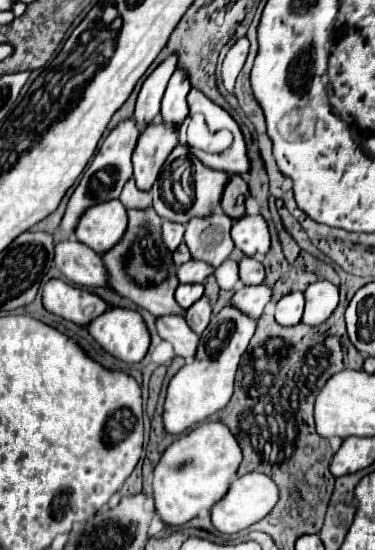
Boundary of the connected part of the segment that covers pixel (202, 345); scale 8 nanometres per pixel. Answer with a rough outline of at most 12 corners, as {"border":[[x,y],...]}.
{"border":[[231,305],[167,387],[163,427],[181,435],[221,411],[255,321]]}

